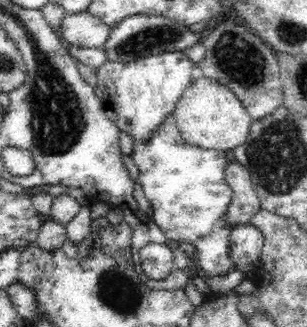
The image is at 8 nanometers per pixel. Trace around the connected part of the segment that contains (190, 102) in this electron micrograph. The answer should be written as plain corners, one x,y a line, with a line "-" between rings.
202,77
185,89
172,111
181,136
188,145
202,149
230,151
248,139
253,119
238,96
218,80

